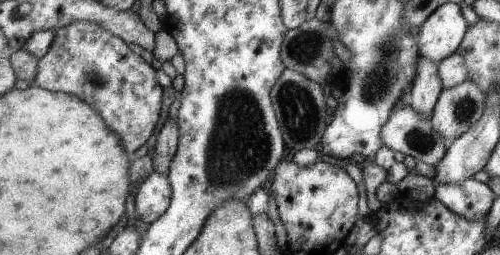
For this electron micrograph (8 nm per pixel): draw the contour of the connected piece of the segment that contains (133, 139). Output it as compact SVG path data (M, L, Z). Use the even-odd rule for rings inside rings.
M75 22L71 26L58 30L55 44L49 54L40 58L39 74L35 78L35 84L50 91L63 91L69 94L77 94L85 102L93 104L95 110L105 118L107 126L119 134L122 149L127 154L137 152L153 134L155 124L159 122L159 108L163 100L161 84L155 80L155 70L138 54L129 50L129 44L109 28L101 26L99 22Z

